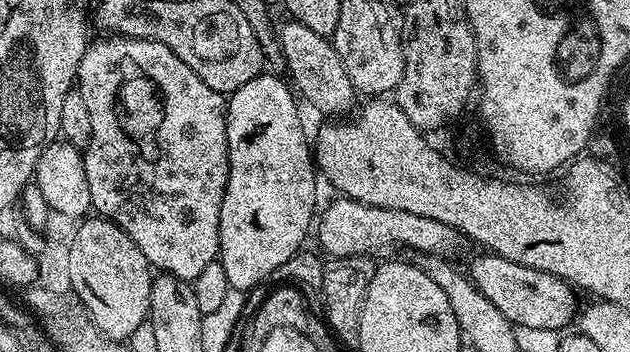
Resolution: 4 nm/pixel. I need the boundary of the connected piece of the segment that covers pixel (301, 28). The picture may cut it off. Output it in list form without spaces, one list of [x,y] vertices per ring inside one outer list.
[[[291,18],[289,22],[283,27],[279,26],[277,32],[293,90],[303,100],[306,98],[316,110],[323,111],[326,117],[342,117],[353,112],[356,92],[348,77],[348,69],[344,69],[344,61],[340,61],[340,53],[336,53],[333,42],[327,36],[308,29],[308,25],[296,18]]]

